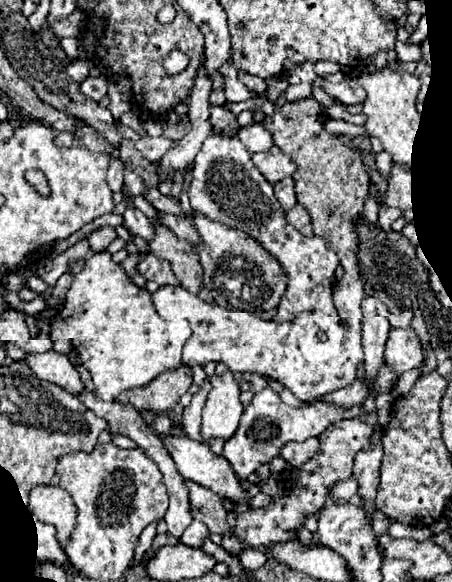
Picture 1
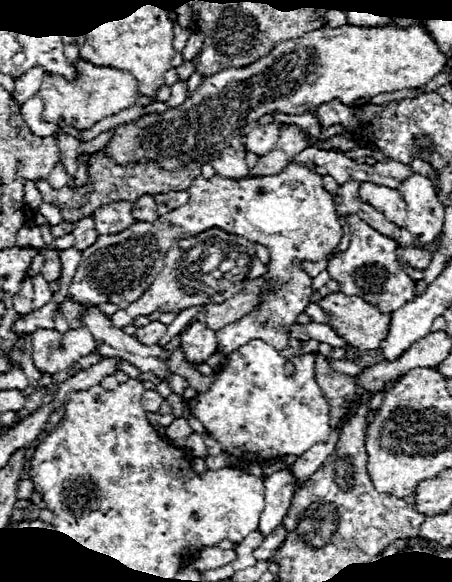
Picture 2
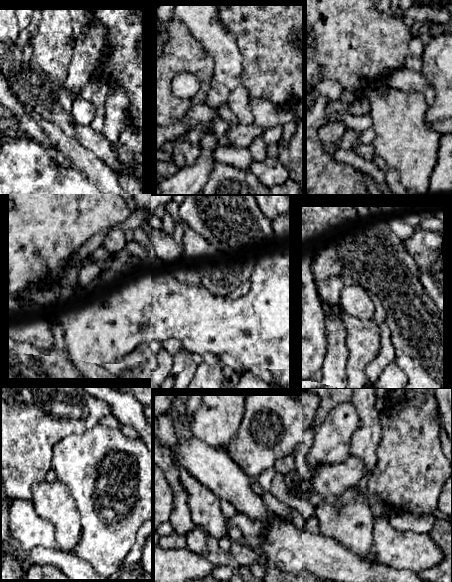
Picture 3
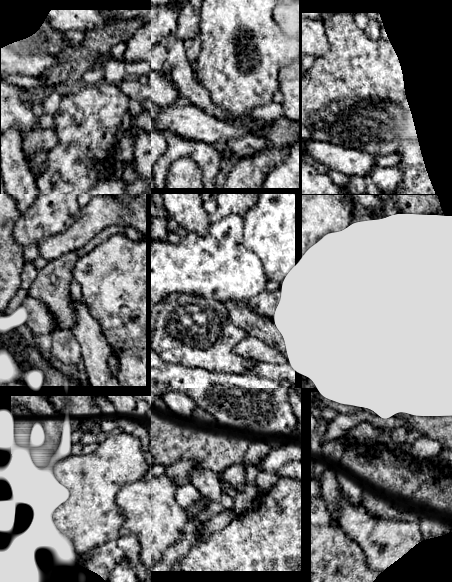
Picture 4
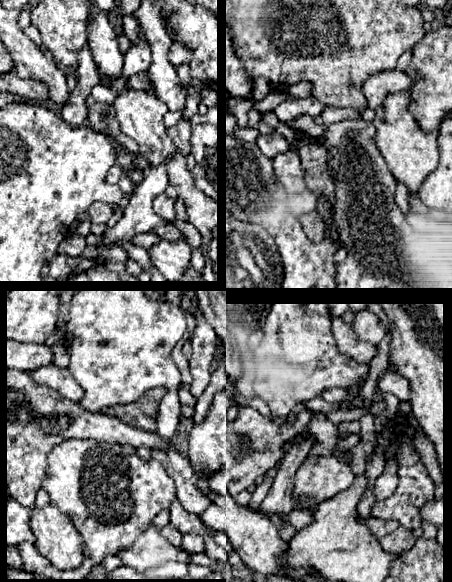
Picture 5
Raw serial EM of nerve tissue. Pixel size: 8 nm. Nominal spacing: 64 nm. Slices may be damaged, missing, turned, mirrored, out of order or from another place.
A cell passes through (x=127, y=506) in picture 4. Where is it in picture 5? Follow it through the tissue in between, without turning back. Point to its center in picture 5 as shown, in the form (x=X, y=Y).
(x=411, y=156)

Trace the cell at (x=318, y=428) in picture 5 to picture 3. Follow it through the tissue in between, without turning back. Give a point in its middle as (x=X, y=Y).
(x=332, y=444)

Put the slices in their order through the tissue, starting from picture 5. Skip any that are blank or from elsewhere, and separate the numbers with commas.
5, 2, 3, 1, 4

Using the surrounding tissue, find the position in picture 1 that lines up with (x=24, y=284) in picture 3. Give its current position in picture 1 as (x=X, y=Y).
(x=9, y=271)

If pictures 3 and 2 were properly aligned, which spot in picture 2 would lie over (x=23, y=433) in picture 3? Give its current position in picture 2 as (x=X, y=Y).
(x=362, y=517)

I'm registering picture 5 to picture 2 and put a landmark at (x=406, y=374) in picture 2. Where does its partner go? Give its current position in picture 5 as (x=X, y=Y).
(x=166, y=475)

